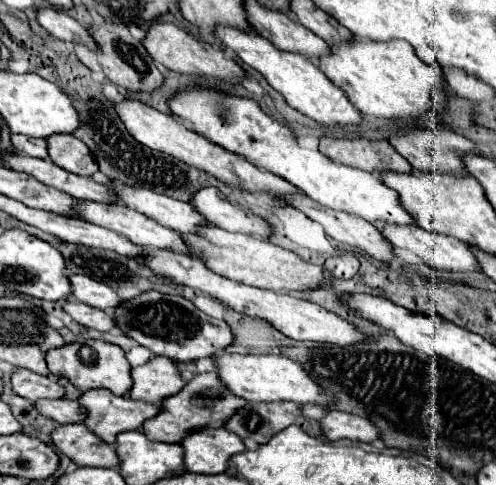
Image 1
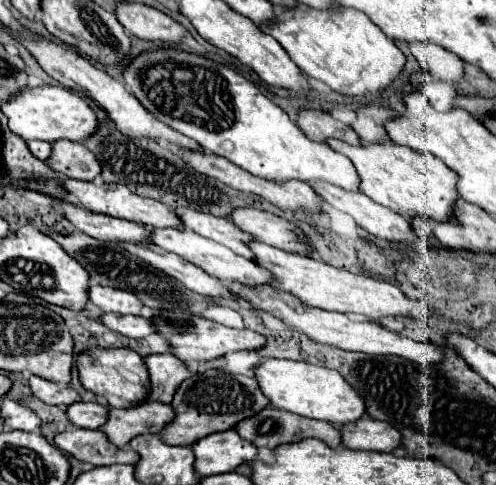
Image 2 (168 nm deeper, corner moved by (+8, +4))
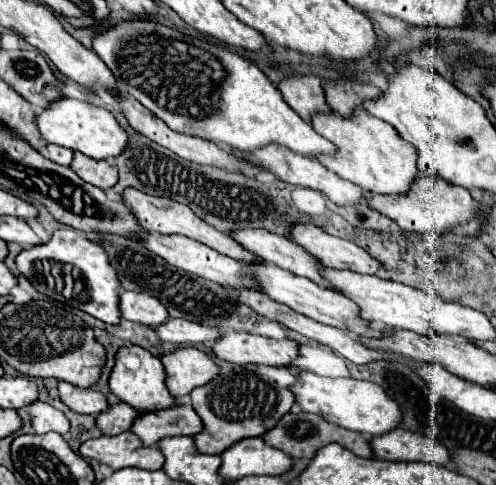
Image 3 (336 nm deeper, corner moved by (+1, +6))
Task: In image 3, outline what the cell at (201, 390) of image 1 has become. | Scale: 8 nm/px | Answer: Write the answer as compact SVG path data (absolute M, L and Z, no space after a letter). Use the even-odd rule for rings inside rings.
M243 369L235 375L217 375L207 385L195 387L191 391L191 405L203 421L203 431L193 437L195 447L199 449L199 453L219 455L239 439L259 437L291 409L293 401L295 397L289 389L277 385L275 381L273 385L265 383L251 371Z

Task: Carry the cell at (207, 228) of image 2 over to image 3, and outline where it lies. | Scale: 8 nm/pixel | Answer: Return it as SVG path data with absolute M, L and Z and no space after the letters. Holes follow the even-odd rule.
M247 227L247 229L231 231L229 237L235 237L235 241L239 241L239 245L243 245L243 249L251 249L251 253L255 253L255 257L259 257L267 263L275 263L281 269L287 269L299 277L307 277L307 279L315 281L317 285L323 285L323 287L329 285L319 275L321 263L315 261L311 255L307 255L305 249L299 249L299 245L295 245L285 235L275 235L267 229Z

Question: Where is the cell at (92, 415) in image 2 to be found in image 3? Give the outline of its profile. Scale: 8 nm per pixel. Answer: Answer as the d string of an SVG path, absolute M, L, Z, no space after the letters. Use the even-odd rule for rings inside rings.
M117 403L107 409L107 413L99 413L97 417L97 427L101 429L103 435L119 435L131 427L131 423L137 417L137 409L133 409L127 403Z

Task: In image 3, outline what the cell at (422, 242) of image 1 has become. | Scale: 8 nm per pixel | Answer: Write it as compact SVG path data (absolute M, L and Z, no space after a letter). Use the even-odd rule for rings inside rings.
M269 145L269 147L263 147L259 151L253 151L247 155L247 159L251 159L253 163L257 163L261 169L273 173L277 179L281 181L287 181L291 185L299 185L299 187L309 187L309 189L315 189L315 191L321 191L323 195L327 195L333 203L337 205L357 205L359 201L367 201L367 197L371 197L367 191L359 189L355 183L351 181L345 181L341 179L337 173L331 173L327 167L323 167L319 161L313 161L313 159L307 159L307 157L301 157L301 155L295 155L295 153L287 153L287 149L281 149L277 145Z

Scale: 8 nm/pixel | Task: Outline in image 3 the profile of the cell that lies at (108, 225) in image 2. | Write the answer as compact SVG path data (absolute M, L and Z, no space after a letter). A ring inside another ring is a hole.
M147 231L147 241L137 241L139 245L143 245L145 249L151 249L151 253L163 257L169 265L175 265L177 269L195 273L203 279L209 279L213 283L221 283L221 285L231 285L231 287L251 287L249 275L245 279L241 279L241 271L243 265L227 255L221 255L213 249L209 249L207 245L199 243L199 241L191 241L189 237L179 237L179 235L161 235L161 233L151 233Z

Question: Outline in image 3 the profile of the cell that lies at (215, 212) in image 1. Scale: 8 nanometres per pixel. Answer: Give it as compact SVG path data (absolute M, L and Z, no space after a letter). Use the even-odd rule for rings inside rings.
M313 223L291 225L287 237L297 245L301 245L325 267L351 269L367 275L375 275L379 269L379 263L373 257L369 257L365 249L357 247L353 241L329 235L327 231L323 231Z

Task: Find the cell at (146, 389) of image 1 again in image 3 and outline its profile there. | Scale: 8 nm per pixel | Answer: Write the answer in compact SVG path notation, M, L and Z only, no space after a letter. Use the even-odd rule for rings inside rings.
M183 347L167 353L161 357L161 363L167 373L165 385L177 401L187 399L195 387L205 385L217 375L217 365L211 357L195 347Z

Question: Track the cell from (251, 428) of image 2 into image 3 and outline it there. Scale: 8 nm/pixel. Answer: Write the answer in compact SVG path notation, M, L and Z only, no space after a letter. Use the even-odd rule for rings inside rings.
M287 413L287 415L283 415L281 421L273 429L269 429L267 433L261 435L261 439L267 445L271 445L271 447L275 447L275 449L279 449L283 453L287 453L289 457L299 457L299 459L313 457L315 449L319 449L321 445L327 445L327 443L339 443L339 445L343 445L345 449L353 451L359 457L373 457L369 441L367 441L365 435L341 429L339 425L323 421L323 417L315 417L311 413L309 415L307 413Z

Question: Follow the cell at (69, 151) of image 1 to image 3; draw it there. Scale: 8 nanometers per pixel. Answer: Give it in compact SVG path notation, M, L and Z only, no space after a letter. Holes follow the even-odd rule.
M73 151L73 161L69 167L83 181L87 181L99 189L109 189L117 183L117 169L109 161L95 161L93 157L83 157L83 153Z

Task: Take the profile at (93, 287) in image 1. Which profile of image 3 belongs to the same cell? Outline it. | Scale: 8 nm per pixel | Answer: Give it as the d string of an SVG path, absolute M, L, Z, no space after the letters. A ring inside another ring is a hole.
M135 291L121 293L119 309L125 319L141 325L161 325L169 317L165 305L159 299L147 293L135 293Z

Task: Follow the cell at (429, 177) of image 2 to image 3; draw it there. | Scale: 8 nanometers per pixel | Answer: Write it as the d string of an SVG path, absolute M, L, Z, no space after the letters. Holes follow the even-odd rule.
M359 109L353 119L345 119L337 113L317 115L313 117L313 129L337 145L335 155L323 155L319 161L339 177L379 195L393 195L393 193L407 193L411 191L413 181L421 179L417 167L417 153L413 145L407 145L399 133L385 121L369 115L367 111Z

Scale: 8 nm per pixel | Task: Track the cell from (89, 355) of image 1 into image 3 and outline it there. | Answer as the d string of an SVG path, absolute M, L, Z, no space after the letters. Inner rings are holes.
M127 345L117 351L115 365L109 375L109 389L123 403L129 403L133 409L139 409L139 413L167 409L175 403L175 399L169 395L169 391L165 387L165 369L163 369L159 357L151 355L147 349L143 349L139 345Z

